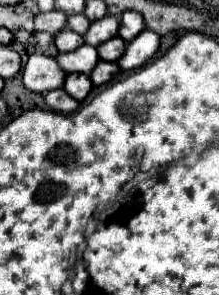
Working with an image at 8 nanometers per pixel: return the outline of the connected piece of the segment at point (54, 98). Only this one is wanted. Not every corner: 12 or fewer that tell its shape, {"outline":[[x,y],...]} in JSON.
{"outline":[[64,89],[46,93],[46,105],[56,113],[72,113],[78,101]]}

